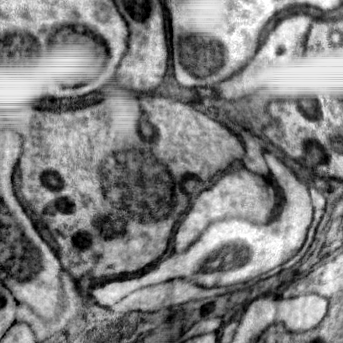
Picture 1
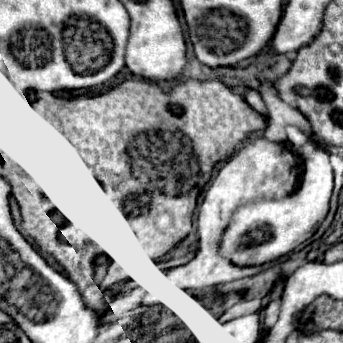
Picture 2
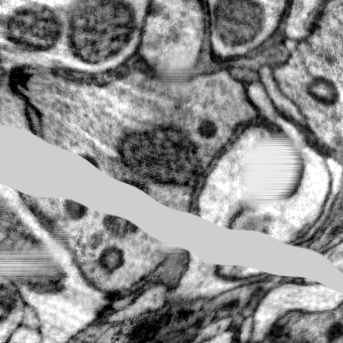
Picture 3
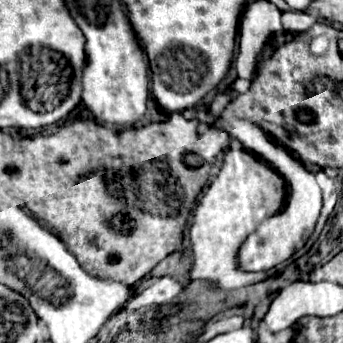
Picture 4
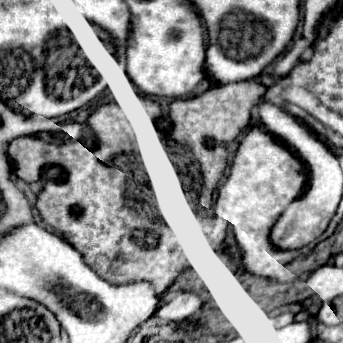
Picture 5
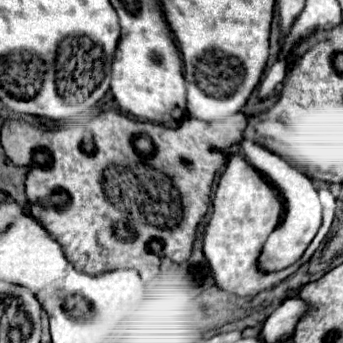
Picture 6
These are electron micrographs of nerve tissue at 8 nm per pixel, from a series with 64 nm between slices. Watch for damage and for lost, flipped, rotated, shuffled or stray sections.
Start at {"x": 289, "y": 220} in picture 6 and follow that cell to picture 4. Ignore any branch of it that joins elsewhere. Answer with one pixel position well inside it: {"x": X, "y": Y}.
{"x": 276, "y": 240}

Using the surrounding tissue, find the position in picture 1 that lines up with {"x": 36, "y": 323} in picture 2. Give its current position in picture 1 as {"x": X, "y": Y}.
{"x": 23, "y": 285}

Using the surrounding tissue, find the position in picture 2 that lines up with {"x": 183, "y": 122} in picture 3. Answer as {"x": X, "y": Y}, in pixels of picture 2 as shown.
{"x": 185, "y": 127}

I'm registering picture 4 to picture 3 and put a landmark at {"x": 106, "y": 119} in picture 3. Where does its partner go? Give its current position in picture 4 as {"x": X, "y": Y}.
{"x": 61, "y": 164}

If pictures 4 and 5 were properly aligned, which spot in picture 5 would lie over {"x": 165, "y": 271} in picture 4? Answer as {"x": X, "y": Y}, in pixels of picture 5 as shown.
{"x": 182, "y": 287}

